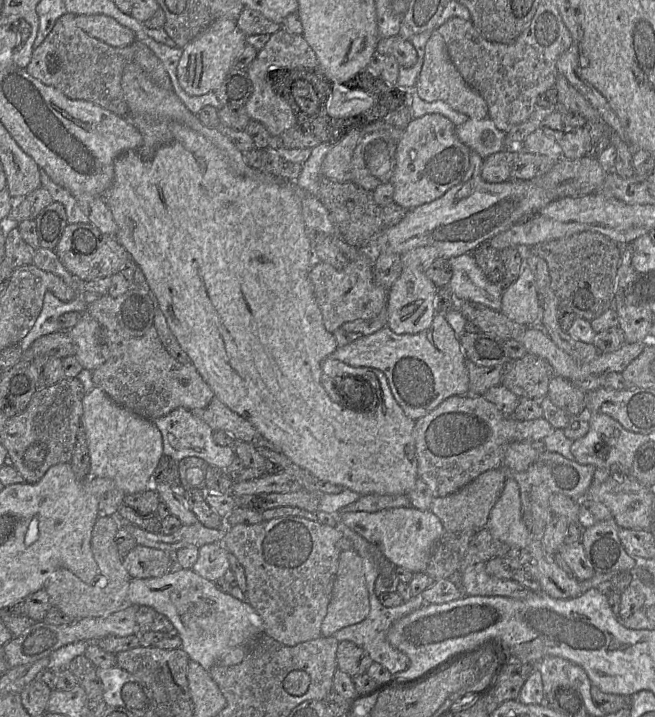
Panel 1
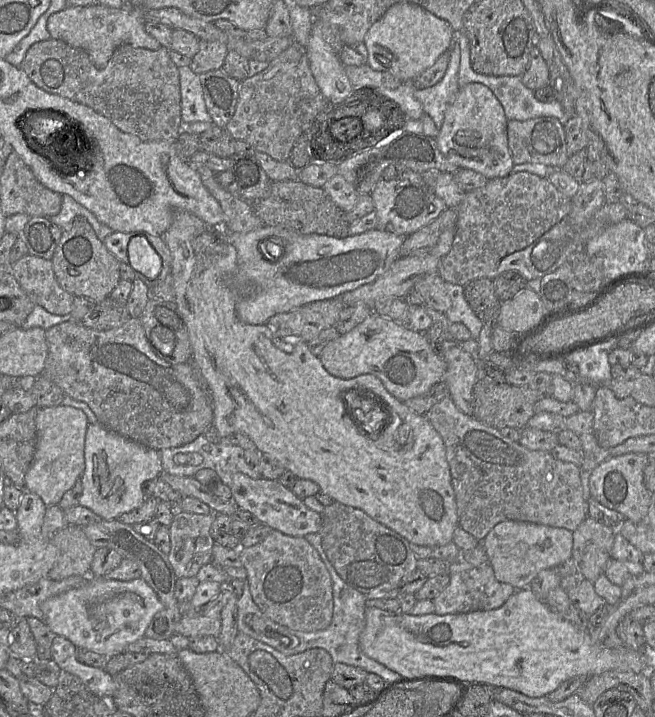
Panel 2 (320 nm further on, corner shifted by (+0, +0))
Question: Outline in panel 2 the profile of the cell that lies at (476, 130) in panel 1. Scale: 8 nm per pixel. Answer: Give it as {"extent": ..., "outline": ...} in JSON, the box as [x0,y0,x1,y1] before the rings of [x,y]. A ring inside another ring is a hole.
{"extent":[414,31,460,130],"outline":[[[455,31],[448,51],[450,58],[443,78],[432,87],[416,89],[414,92],[415,98],[423,106],[423,111],[432,118],[436,128],[439,130],[444,121],[445,111],[455,101],[460,88],[457,81],[460,46]]]}

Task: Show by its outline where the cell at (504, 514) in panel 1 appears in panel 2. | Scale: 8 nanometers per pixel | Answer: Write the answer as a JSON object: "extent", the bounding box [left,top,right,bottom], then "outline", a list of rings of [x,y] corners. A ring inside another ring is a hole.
{"extent":[482,520,573,590],"outline":[[[505,520],[494,526],[482,543],[495,578],[521,590],[530,588],[540,571],[555,568],[572,557],[573,532],[532,522]]]}

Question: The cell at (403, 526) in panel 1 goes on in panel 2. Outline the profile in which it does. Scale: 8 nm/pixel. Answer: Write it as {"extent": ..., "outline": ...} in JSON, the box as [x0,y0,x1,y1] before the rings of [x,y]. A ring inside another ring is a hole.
{"extent":[231,472,321,537],"outline":[[[237,472],[232,476],[231,491],[232,498],[240,509],[250,512],[259,522],[273,530],[293,537],[304,537],[307,534],[319,533],[321,530],[321,514],[309,509],[291,489],[284,487],[277,480],[252,479]]]}

